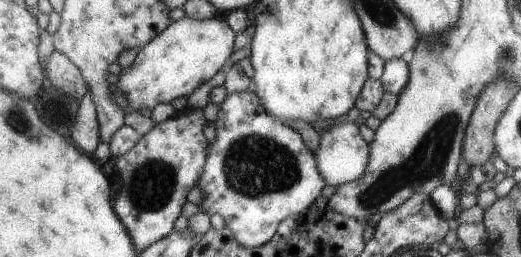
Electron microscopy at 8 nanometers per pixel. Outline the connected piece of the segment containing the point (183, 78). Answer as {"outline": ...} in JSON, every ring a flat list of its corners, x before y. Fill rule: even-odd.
{"outline":[[184,16,173,22,170,27,160,32,146,46,141,48,133,60,133,64,127,68,122,68,114,89,121,90,128,105,135,111,140,111,143,108,153,110,157,104,167,104,175,98,190,95,197,86,211,80,223,68,223,64,228,62,227,58,233,54,233,44,235,44,235,31,230,24,227,24,227,20,214,17,195,20,195,18]]}

